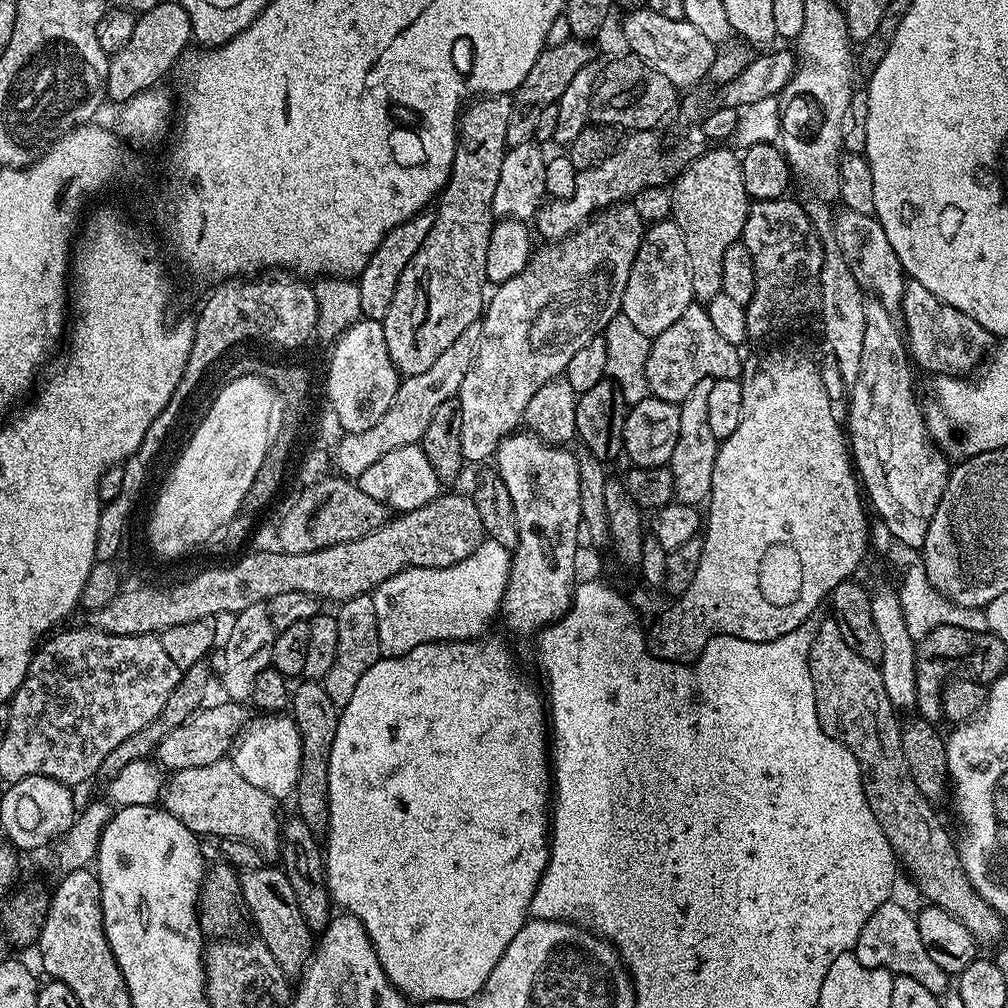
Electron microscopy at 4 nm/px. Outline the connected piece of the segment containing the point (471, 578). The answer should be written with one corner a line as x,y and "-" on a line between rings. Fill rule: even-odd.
484,539
470,554
454,566
445,568
407,568
394,578
386,578
371,593
374,610
378,614
378,642
384,656
401,656
414,646
422,646
439,640
474,640
485,635
488,623
497,619
502,608
504,591
508,585
508,571
512,568
509,549
498,546
498,542

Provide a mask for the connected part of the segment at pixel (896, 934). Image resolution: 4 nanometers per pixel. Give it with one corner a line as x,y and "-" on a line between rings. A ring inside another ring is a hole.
890,898
878,906
870,918
866,918
866,926
862,926
862,934
858,934
854,955
867,968
884,968
896,976
909,976
922,982
922,986
926,986
926,990
935,996
943,997
947,988
949,991
950,973
942,970
942,966
938,966
938,962
926,954
926,946
922,946
922,934
918,934
915,915
911,911
908,913
902,905
895,904
895,899

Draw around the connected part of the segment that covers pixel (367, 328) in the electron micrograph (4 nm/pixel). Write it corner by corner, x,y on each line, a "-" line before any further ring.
361,319
352,324
331,345
332,357
326,360
328,378
327,407
332,407
345,433
370,430
374,422
390,410
402,379
386,348
384,325
378,320

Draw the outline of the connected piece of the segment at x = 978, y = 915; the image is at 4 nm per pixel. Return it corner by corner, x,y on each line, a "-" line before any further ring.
832,622
816,632
816,641
808,652
808,665
814,678
818,722
827,736
842,742
854,754
864,775
866,802
870,802
878,826
882,826
896,851
897,861
908,867
909,874
928,899
925,901
958,918
970,930
977,945
999,945
1005,939
1006,921
974,890
960,861
957,841
944,829
939,814
932,809
935,808
933,801
924,797
914,783
906,754
902,754
902,724
896,721
898,712
886,694
886,686
882,686
879,667
858,658

